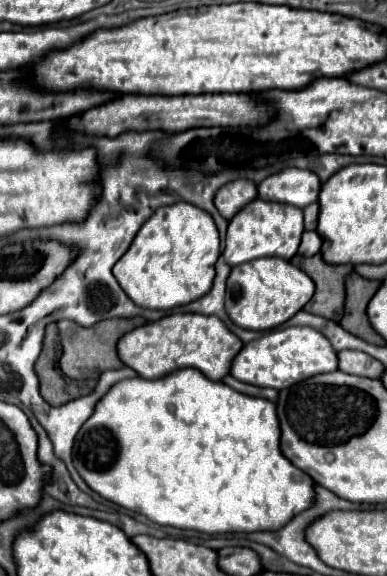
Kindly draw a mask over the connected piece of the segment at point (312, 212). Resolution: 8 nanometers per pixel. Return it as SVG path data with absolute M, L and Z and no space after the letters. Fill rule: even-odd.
M310 204L304 208L304 228L316 230L316 222L318 222L318 204Z

